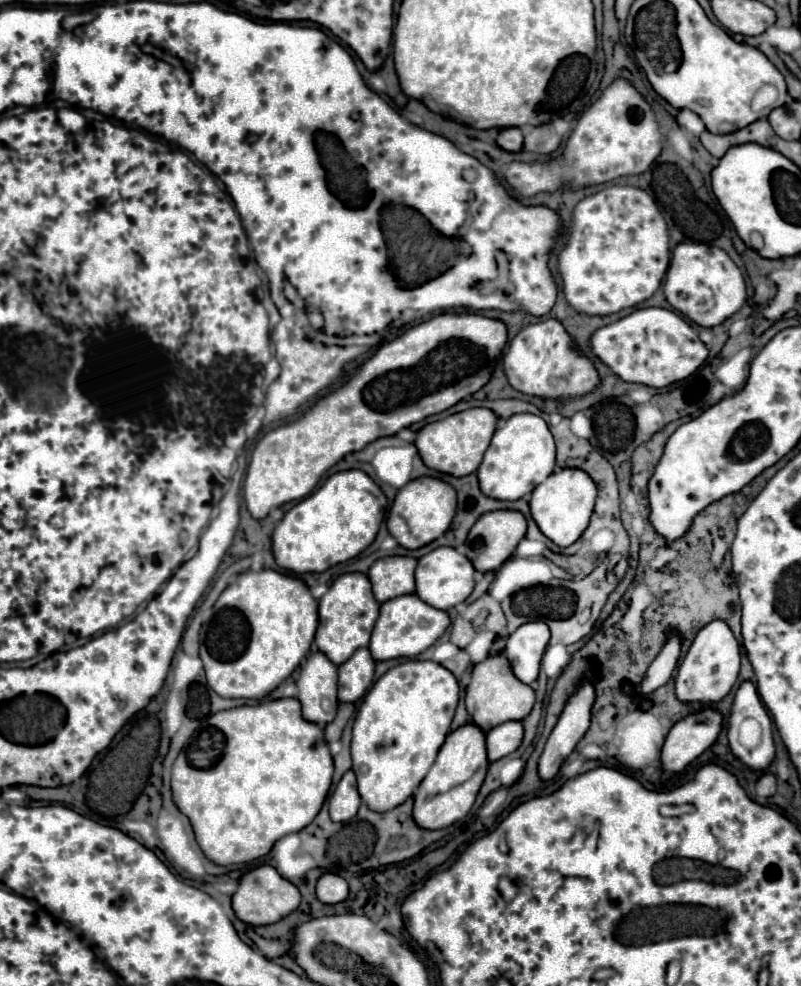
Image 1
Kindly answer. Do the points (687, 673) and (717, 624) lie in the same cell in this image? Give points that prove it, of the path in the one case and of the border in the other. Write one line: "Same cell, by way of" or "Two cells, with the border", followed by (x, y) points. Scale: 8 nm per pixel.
Same cell, by way of (701, 670)

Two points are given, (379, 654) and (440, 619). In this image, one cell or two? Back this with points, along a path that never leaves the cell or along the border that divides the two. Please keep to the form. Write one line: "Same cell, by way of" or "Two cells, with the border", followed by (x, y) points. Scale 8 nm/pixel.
Same cell, by way of (389, 649), (410, 646)

